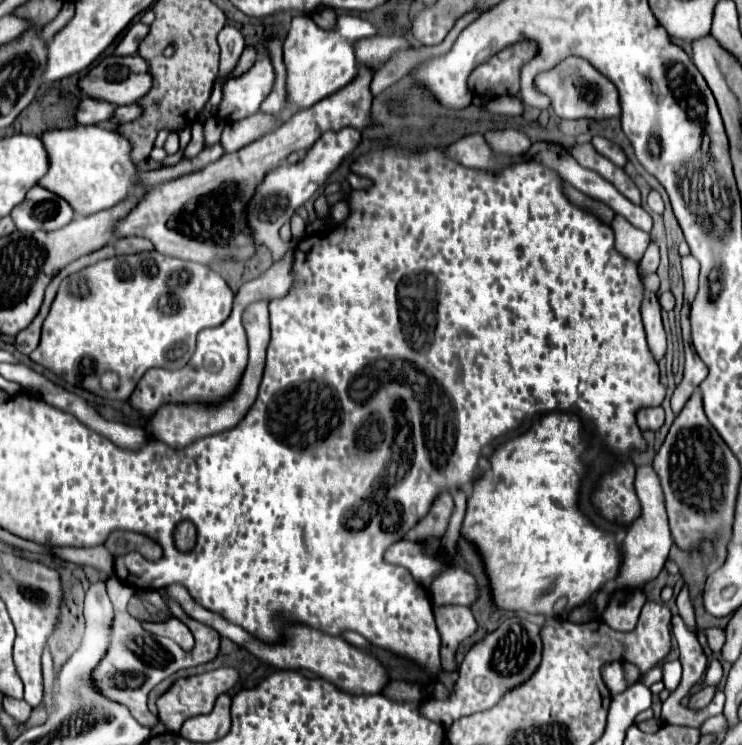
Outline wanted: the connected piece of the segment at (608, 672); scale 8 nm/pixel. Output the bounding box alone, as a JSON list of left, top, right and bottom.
[602,664,630,694]

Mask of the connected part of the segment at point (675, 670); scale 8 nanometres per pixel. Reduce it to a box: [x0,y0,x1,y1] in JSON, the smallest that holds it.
[662,660,682,692]

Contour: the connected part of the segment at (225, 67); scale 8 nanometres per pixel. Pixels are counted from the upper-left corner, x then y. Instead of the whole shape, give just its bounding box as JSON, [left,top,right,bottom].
[218,26,244,78]

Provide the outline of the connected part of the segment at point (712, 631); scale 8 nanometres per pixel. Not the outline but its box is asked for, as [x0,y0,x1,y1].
[706,628,726,652]

